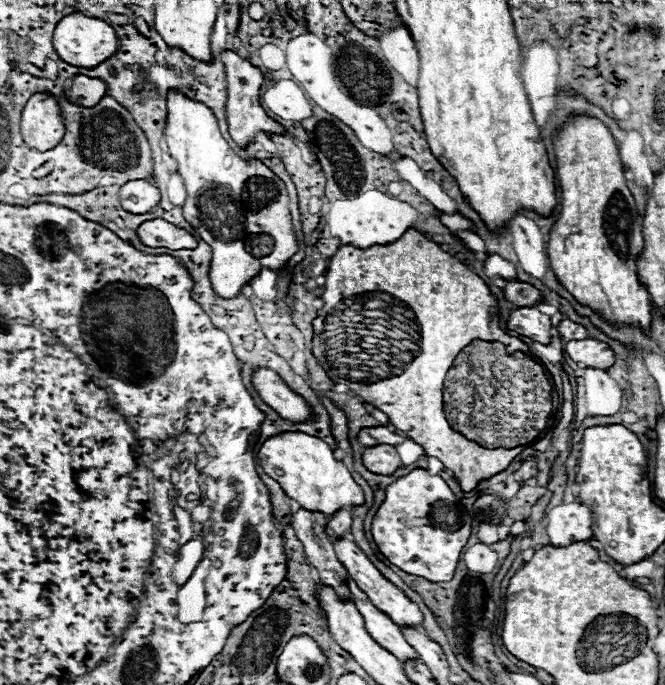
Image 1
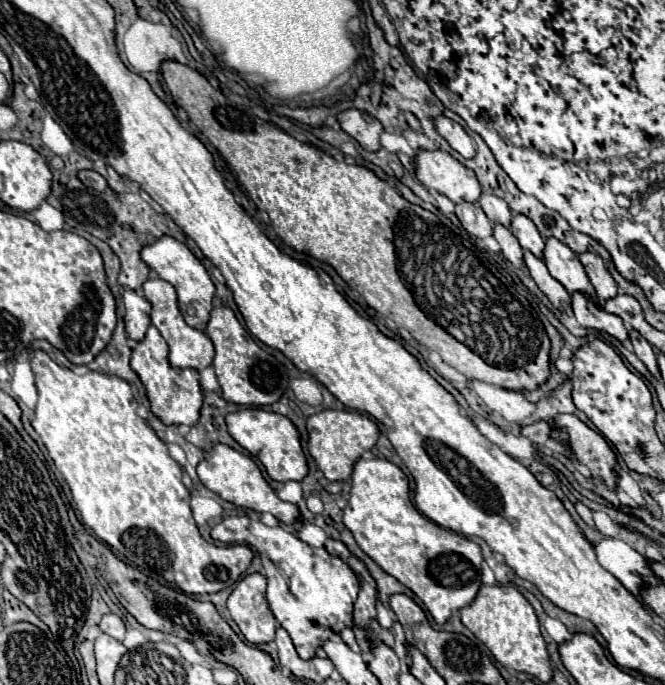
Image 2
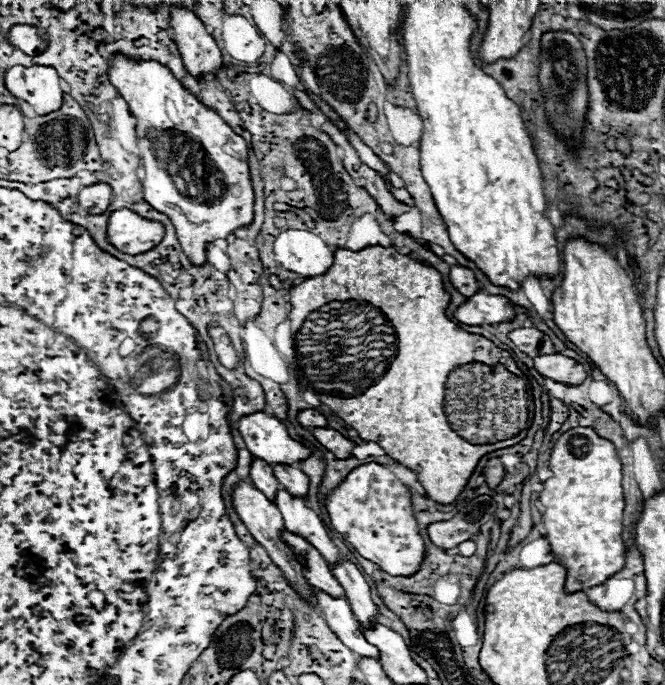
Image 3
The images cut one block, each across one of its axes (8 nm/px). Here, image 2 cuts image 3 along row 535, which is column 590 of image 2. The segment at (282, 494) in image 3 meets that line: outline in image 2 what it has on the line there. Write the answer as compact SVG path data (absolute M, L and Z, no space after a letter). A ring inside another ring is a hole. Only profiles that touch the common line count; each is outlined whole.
M578 292L578 296L572 296L572 312L574 312L578 324L584 328L608 332L610 336L618 338L620 342L624 342L628 338L622 318L610 316L610 312L598 308L598 304L594 304L594 300L586 300L586 296L582 296L582 292Z

